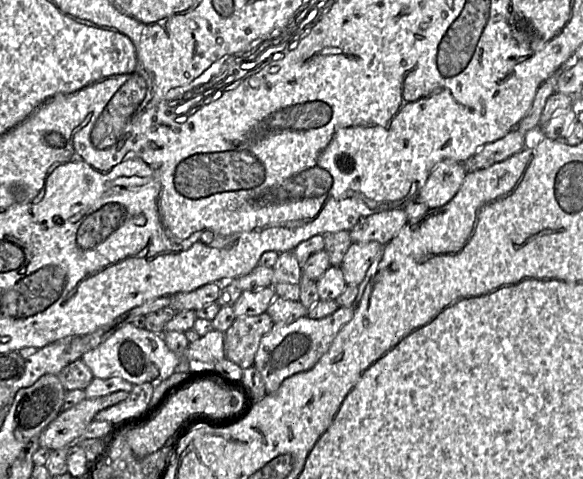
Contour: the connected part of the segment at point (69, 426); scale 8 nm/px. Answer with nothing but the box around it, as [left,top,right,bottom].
[40,391,128,450]

